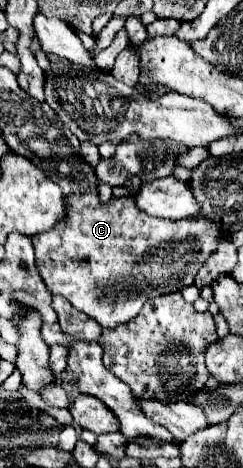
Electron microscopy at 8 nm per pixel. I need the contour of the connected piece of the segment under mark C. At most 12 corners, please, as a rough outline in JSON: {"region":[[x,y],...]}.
{"region":[[66,197],[32,237],[50,293],[128,323],[222,233],[128,197]]}

